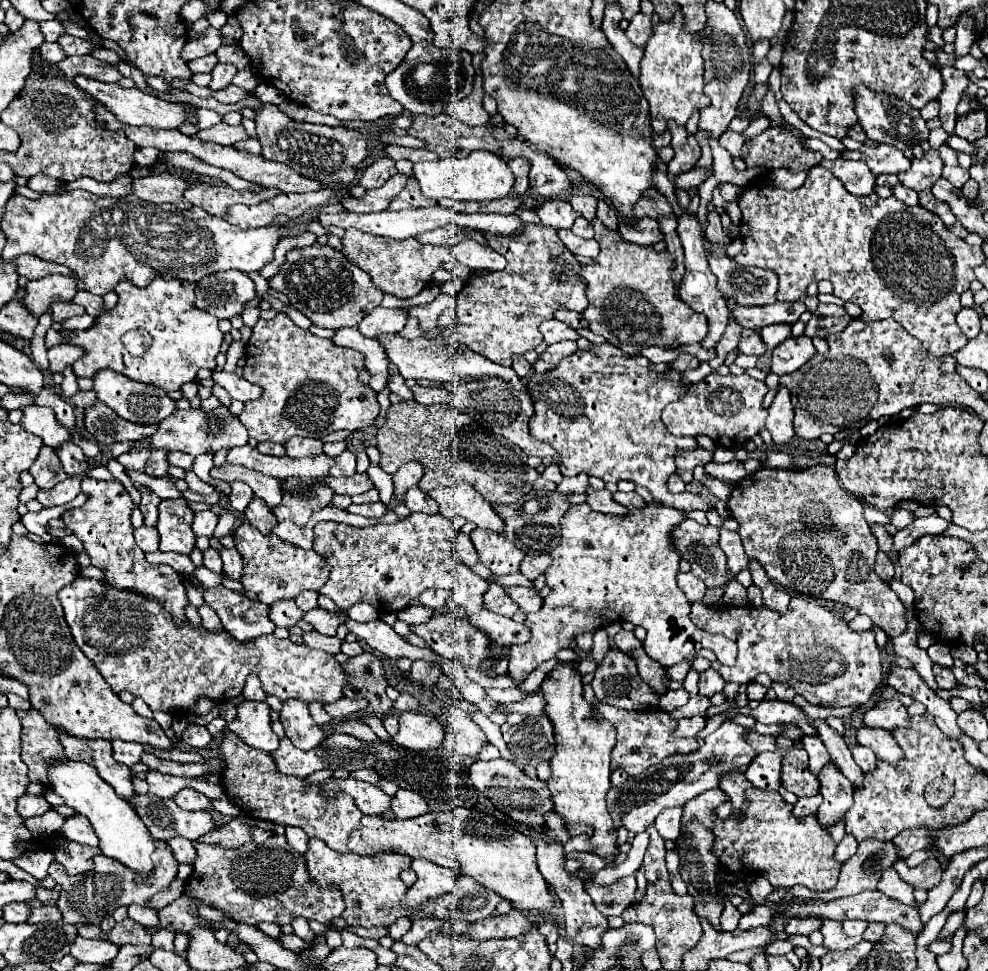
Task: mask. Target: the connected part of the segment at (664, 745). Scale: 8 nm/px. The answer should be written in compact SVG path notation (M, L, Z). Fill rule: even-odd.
M599 704L595 706L595 712L609 720L615 728L617 728L617 744L611 752L611 768L625 768L625 772L631 774L641 774L645 772L645 768L649 768L651 764L657 764L659 760L663 760L663 756L671 756L671 754L689 754L695 752L699 748L695 738L673 738L673 726L675 720L663 712L661 708L653 708L653 710L643 710L643 712L635 712L635 710L619 710L615 706L609 704Z

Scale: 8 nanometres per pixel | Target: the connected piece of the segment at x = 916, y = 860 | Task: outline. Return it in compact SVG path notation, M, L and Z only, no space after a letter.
M932 846L929 850L923 849L915 851L913 854L911 854L911 856L909 856L909 858L907 858L906 864L909 867L915 867L927 860L927 858L935 858L935 854L938 852L939 850L937 850L935 846Z

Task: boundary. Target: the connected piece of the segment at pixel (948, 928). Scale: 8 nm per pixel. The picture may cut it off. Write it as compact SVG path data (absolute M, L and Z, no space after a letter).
M961 908L961 910L949 914L949 918L947 918L947 922L945 922L939 938L949 938L949 936L953 936L953 934L959 930L959 926L963 924L963 920L965 920L965 912L967 912L967 908Z

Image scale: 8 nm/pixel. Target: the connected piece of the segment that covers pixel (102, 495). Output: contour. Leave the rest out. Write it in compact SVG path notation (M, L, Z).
M87 476L81 482L81 492L87 494L87 502L79 508L65 510L61 520L83 542L85 554L91 558L91 566L103 570L105 584L119 590L137 592L149 600L157 600L159 604L163 604L163 610L173 616L175 626L183 626L187 622L185 606L189 604L183 576L177 574L171 566L149 564L145 560L145 554L139 550L139 546L133 540L135 528L131 524L131 512L135 504L129 492L125 490L125 486L115 478L107 482L99 482Z

